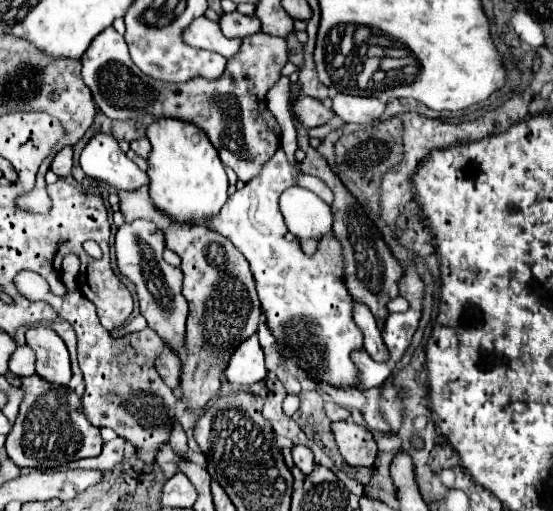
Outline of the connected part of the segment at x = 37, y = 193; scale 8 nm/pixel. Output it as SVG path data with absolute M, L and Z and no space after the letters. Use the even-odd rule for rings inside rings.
M50 154L46 158L46 162L40 166L34 190L17 199L16 204L18 209L30 210L30 212L48 212L50 210L50 198L48 198L48 192L46 192L45 175L46 170L50 168L52 158L54 158L54 154Z

